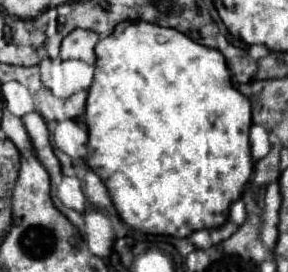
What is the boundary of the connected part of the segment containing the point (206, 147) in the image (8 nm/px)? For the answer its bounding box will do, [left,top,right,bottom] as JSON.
[85,21,253,237]

